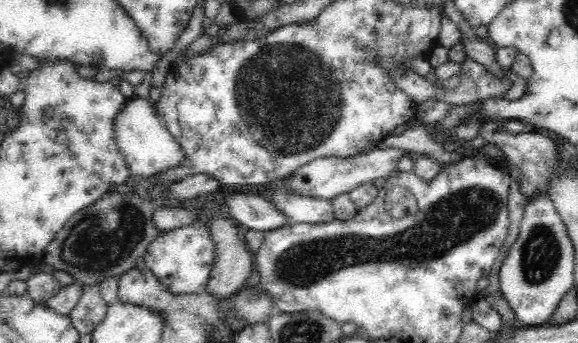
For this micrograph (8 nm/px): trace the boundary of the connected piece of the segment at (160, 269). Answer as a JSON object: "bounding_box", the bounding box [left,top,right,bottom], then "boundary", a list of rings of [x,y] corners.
{"bounding_box":[143,222,217,294],"boundary":[[[194,222],[156,235],[143,257],[147,268],[170,294],[199,294],[210,280],[217,257],[215,248],[209,228],[204,223]]]}

